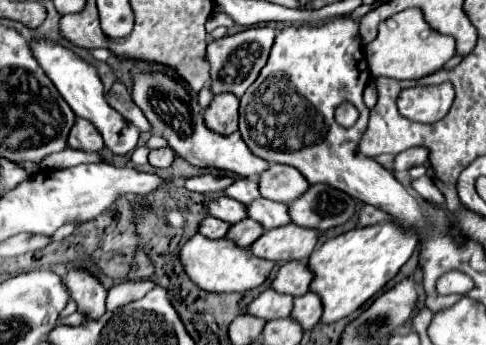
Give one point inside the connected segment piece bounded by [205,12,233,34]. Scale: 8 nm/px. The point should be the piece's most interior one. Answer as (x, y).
(217, 19)

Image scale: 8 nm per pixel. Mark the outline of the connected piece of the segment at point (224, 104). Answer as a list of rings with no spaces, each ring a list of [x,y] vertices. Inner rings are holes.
[[[217,94],[205,108],[205,124],[221,134],[235,132],[237,118],[239,118],[239,98],[233,94]]]

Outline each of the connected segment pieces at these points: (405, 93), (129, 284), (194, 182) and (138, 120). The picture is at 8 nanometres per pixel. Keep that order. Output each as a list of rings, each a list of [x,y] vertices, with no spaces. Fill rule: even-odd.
[[[451,84],[439,86],[415,86],[403,90],[397,99],[399,112],[415,122],[435,122],[441,120],[453,104]]]
[[[125,280],[125,282],[119,282],[107,292],[107,310],[115,310],[123,304],[139,300],[149,290],[153,290],[155,286],[157,284],[153,280]]]
[[[203,174],[203,176],[195,176],[195,178],[189,178],[185,182],[185,186],[189,190],[195,190],[195,192],[203,192],[203,194],[209,194],[209,192],[223,192],[225,188],[229,188],[235,180],[231,176],[215,176],[215,174]]]
[[[115,82],[113,88],[107,92],[107,102],[129,122],[133,122],[139,132],[149,132],[151,124],[147,122],[147,118],[143,116],[143,112],[135,106],[135,102],[131,100],[131,94],[127,90],[127,86],[123,86],[121,82]]]

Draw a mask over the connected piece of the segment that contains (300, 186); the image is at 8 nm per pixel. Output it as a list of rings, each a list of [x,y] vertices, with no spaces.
[[[271,164],[269,170],[265,170],[259,178],[261,196],[283,204],[291,204],[307,188],[309,188],[307,178],[299,174],[297,168],[285,164]]]

